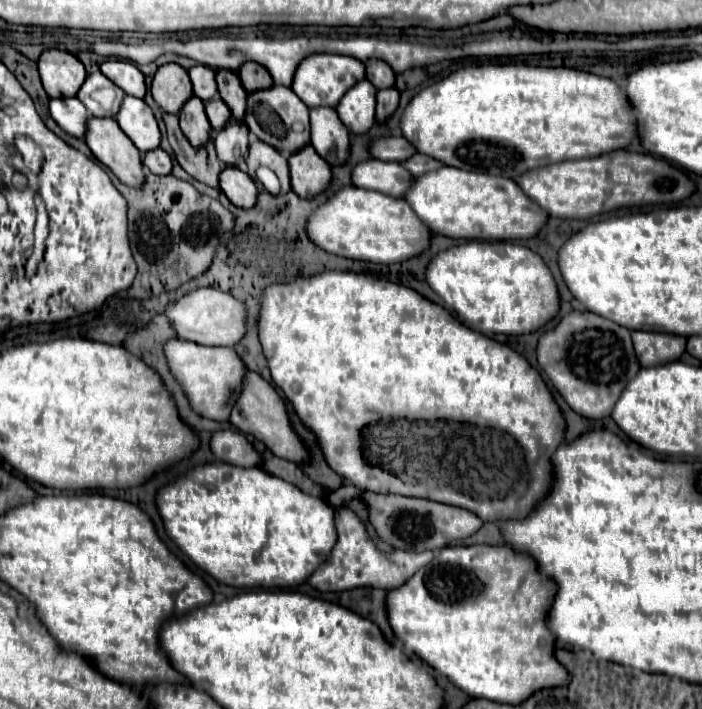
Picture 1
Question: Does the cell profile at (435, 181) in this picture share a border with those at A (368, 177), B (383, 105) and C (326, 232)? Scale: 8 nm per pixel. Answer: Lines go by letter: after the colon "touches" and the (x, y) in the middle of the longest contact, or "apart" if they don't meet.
A: touches (408, 187)
B: apart
C: touches (417, 215)

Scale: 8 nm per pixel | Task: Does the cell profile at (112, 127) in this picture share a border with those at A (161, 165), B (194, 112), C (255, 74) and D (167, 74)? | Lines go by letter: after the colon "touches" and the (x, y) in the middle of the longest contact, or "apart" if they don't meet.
A: touches (142, 163)
B: apart
C: apart
D: apart

